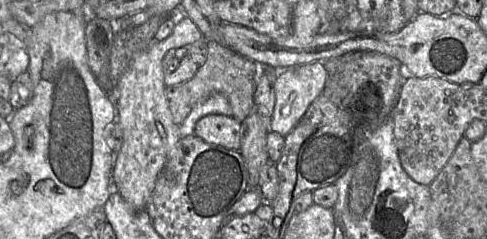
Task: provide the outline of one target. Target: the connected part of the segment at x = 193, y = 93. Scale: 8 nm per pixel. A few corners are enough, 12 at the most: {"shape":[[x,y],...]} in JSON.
{"shape":[[207,42],[188,81],[165,87],[174,123],[212,94],[240,123],[254,110],[259,65]]}

